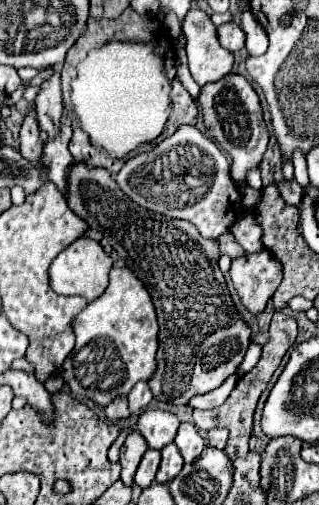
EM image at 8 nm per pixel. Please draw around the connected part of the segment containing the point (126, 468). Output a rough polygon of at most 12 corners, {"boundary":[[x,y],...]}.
{"boundary":[[131,433],[119,459],[123,485],[133,485],[139,459],[147,451],[141,435]]}

